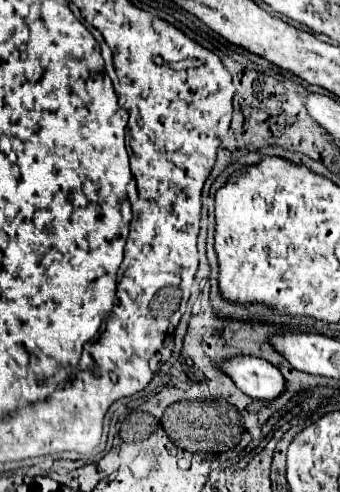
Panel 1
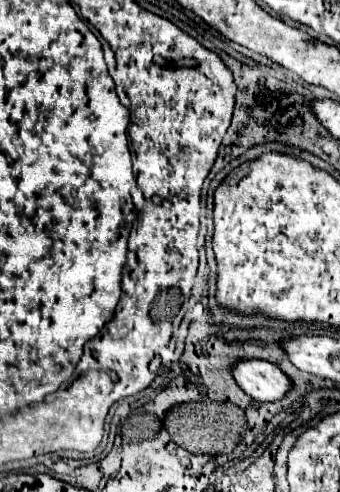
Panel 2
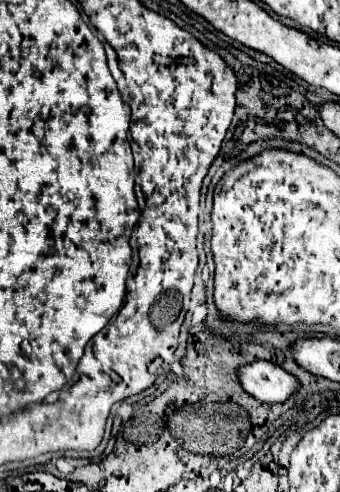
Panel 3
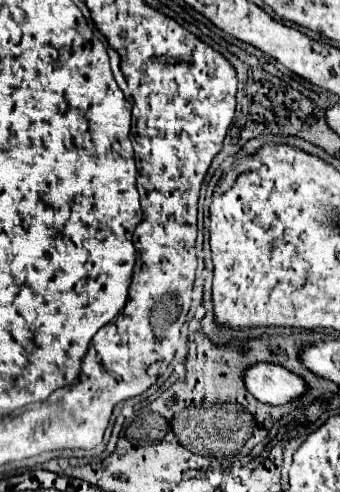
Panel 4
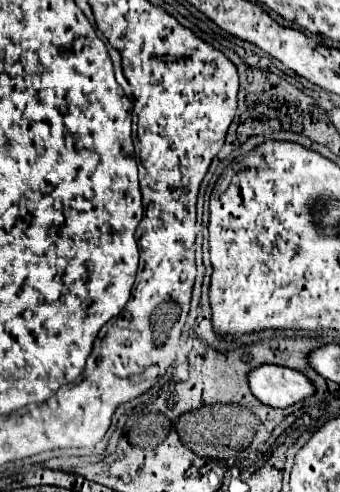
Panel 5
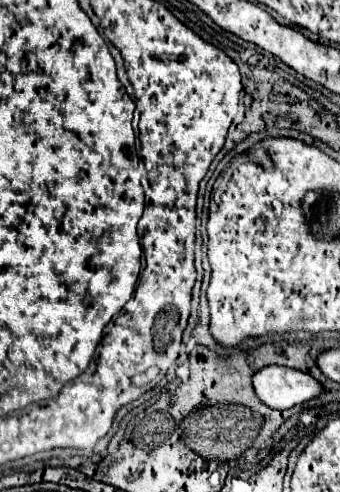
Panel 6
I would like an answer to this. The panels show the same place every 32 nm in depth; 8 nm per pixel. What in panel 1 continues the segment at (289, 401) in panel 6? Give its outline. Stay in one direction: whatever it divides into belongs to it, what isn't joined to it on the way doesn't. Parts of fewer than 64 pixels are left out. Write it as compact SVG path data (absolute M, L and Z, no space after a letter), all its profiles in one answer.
M236 356L222 364L222 370L234 380L234 384L254 400L276 400L286 390L280 370L254 356Z

